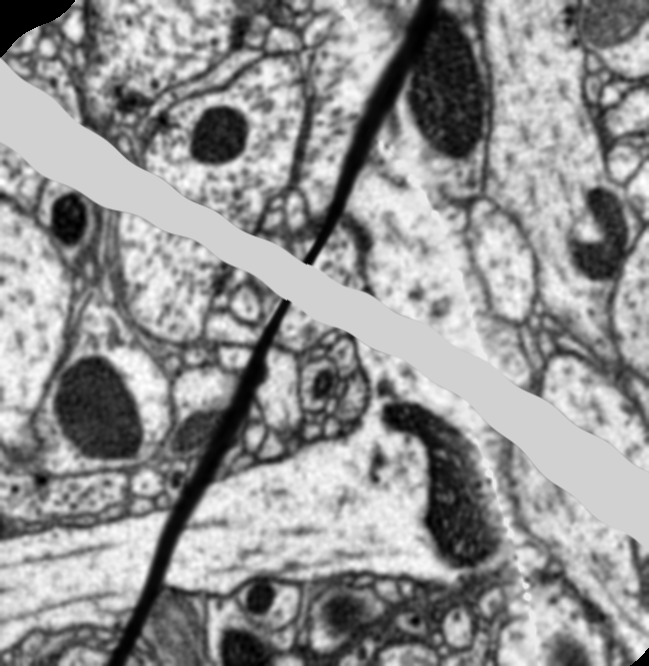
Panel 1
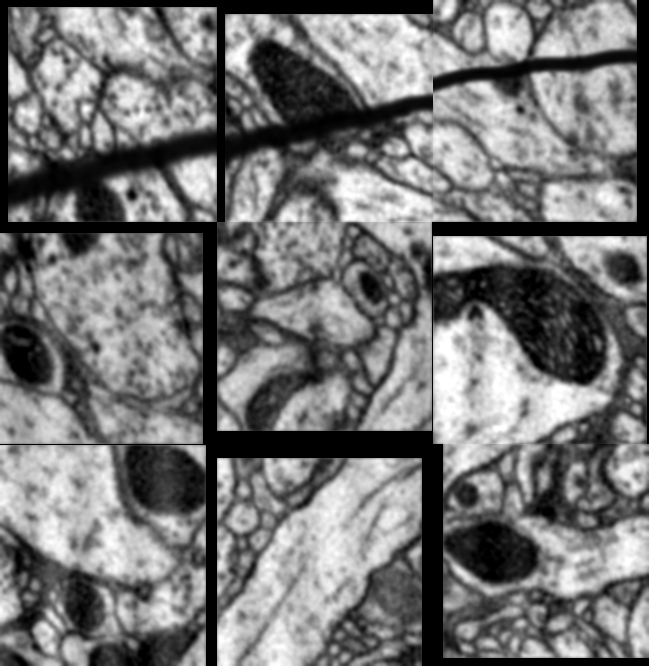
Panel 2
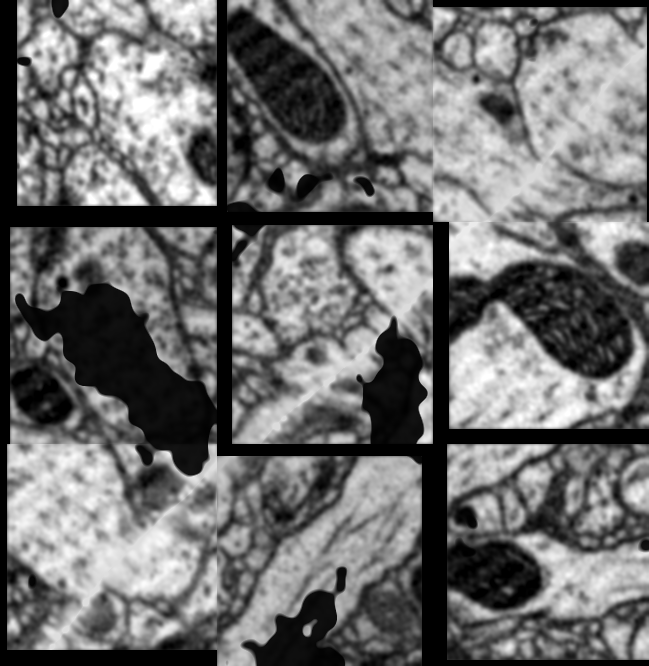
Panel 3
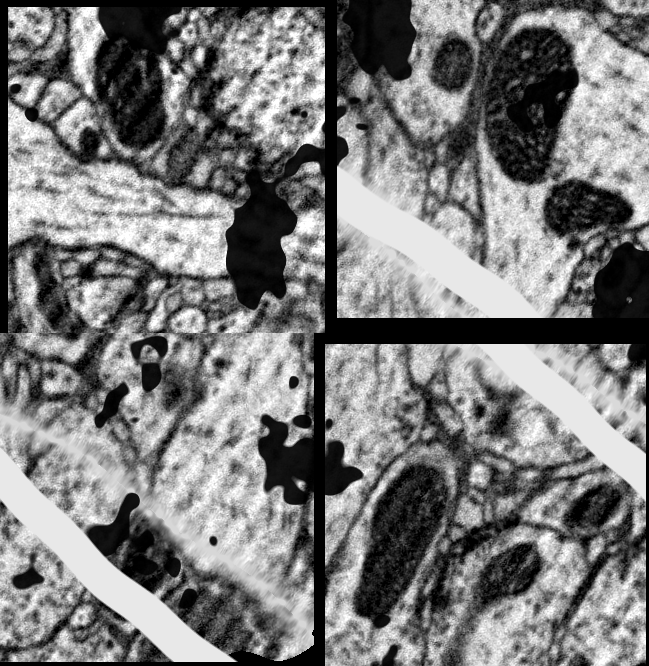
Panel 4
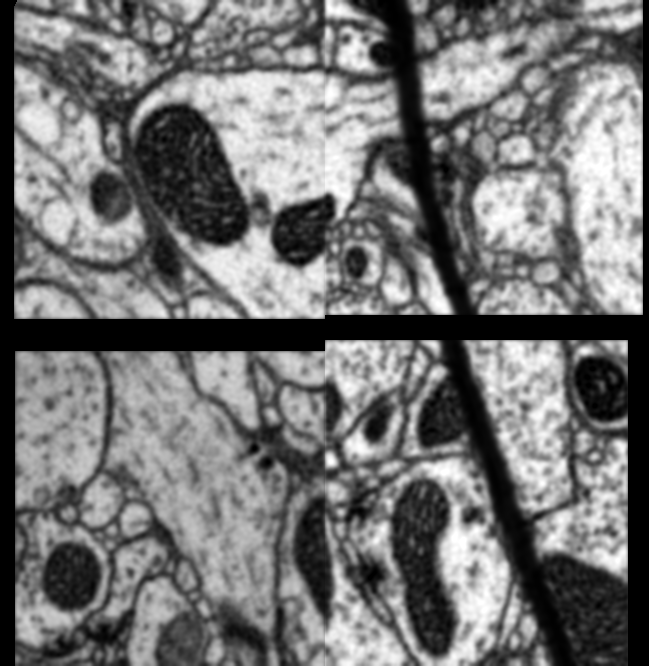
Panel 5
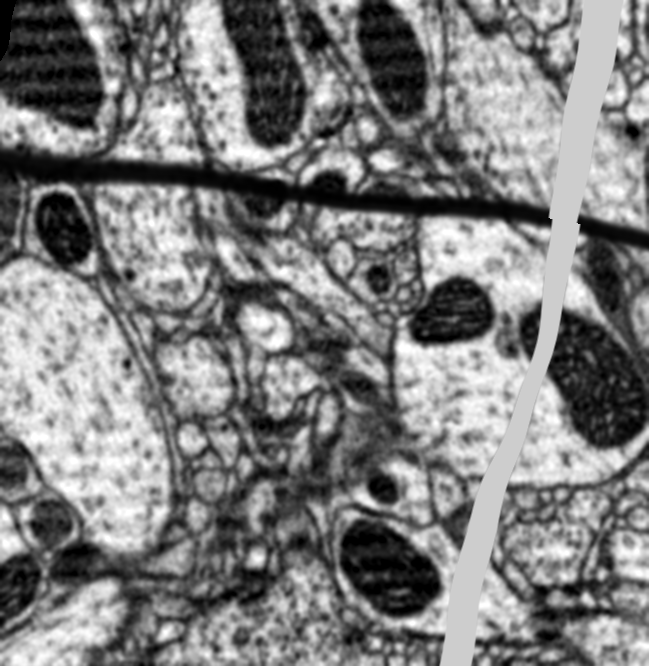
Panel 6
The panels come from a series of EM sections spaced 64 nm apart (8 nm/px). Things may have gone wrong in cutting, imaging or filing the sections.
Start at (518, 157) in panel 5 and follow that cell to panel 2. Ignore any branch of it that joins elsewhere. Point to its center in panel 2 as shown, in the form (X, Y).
(243, 518)

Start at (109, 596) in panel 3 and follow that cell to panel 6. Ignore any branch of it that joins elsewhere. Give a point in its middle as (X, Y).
(10, 474)

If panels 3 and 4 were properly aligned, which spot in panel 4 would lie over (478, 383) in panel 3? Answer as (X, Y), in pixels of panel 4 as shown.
(633, 154)

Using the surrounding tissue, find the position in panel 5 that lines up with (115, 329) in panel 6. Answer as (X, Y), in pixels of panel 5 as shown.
(580, 262)

